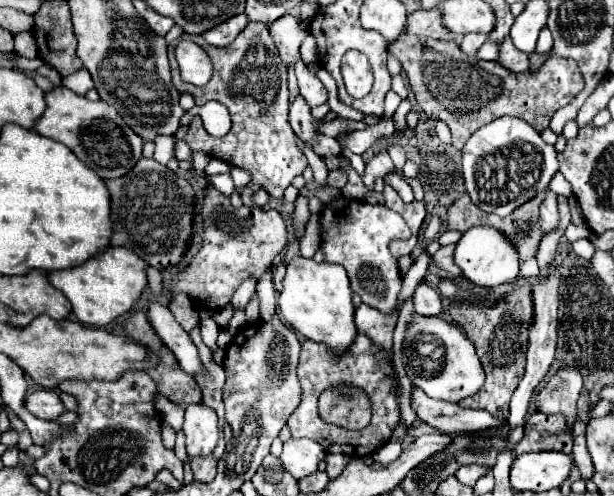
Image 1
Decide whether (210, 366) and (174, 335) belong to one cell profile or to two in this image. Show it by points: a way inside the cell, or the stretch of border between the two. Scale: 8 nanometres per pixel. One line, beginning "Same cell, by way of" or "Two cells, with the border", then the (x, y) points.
Two cells, with the border (189, 333), (193, 344), (197, 347), (201, 364), (204, 365), (204, 373), (200, 373), (200, 375), (195, 377)

